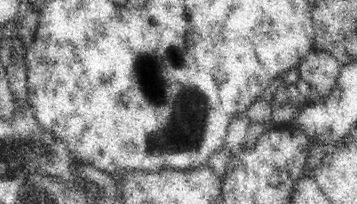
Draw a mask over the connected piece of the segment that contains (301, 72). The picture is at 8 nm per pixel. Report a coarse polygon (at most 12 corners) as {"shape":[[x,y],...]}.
{"shape":[[311,51],[294,71],[317,99],[337,84],[339,60]]}

